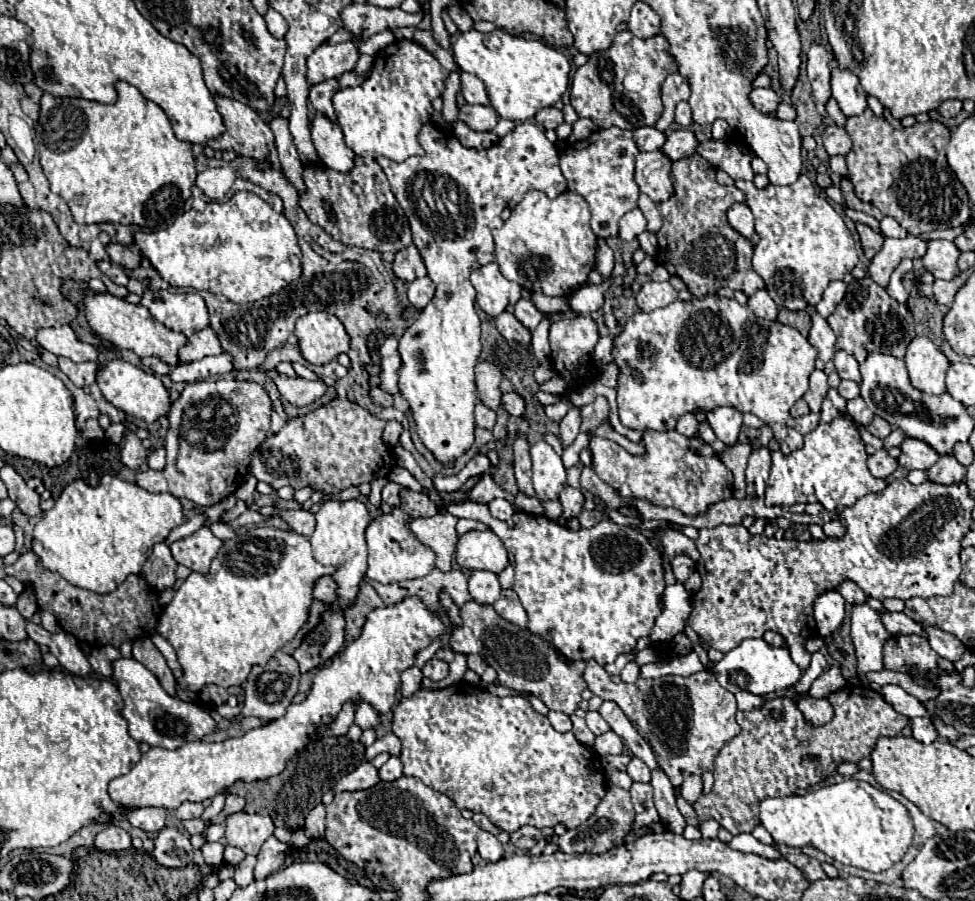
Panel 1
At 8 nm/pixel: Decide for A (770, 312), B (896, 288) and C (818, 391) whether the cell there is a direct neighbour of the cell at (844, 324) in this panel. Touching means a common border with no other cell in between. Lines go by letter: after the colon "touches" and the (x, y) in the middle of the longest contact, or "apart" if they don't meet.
A: apart
B: touches (894, 298)
C: apart

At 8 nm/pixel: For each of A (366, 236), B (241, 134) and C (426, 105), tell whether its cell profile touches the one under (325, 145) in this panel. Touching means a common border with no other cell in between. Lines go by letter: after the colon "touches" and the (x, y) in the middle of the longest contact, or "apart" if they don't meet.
A: touches (336, 170)
B: apart
C: touches (344, 138)

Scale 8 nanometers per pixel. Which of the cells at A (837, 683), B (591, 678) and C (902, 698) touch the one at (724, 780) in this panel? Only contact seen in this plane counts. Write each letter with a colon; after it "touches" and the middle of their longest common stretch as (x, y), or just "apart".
A: touches (839, 689)
B: touches (728, 740)
C: touches (892, 706)

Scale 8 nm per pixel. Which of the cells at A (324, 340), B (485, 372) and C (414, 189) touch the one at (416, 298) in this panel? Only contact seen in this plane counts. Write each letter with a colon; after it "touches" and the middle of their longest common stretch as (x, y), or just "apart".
A: apart
B: apart
C: touches (434, 292)

